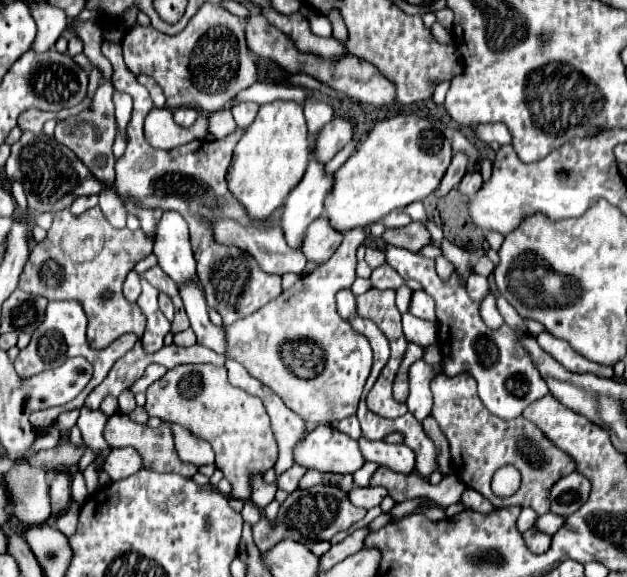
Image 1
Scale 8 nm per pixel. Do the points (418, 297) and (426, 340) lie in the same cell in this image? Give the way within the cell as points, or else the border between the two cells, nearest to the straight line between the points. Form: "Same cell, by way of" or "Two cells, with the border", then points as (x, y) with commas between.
Two cells, with the border (408, 313), (411, 313), (413, 316), (416, 316), (417, 318), (426, 321), (437, 322)

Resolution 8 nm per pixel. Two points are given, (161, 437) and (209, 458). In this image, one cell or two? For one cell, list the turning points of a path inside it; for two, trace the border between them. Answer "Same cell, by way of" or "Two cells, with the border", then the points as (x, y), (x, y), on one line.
Two cells, with the border (172, 425), (171, 428), (174, 434), (174, 443), (179, 458), (183, 462), (191, 463), (198, 467)

